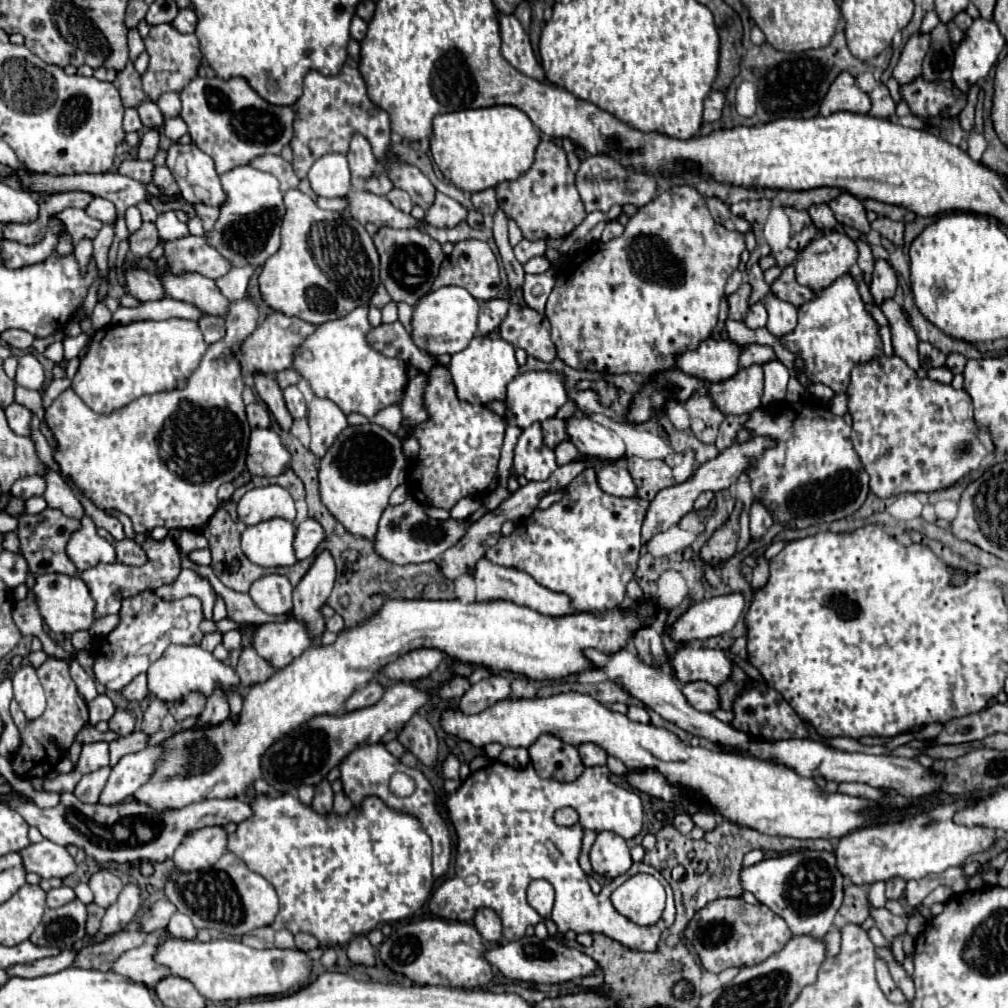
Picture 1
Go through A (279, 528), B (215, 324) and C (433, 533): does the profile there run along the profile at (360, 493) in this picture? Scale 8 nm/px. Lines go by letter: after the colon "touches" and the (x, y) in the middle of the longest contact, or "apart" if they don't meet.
A: apart
B: apart
C: touches (379, 522)

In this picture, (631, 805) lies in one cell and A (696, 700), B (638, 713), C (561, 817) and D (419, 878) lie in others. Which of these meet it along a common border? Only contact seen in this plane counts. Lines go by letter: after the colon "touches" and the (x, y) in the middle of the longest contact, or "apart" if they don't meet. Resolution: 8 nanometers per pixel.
A: apart
B: apart
C: touches (566, 825)
D: touches (430, 895)

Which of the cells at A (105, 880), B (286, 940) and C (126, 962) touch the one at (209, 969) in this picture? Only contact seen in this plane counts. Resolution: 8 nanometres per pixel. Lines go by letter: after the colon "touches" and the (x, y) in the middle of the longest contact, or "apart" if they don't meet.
A: apart
B: touches (282, 948)
C: touches (160, 963)

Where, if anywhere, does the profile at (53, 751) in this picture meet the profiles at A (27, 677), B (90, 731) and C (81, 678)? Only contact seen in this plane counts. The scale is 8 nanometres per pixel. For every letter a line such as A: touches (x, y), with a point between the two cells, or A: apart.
A: touches (44, 696)
B: touches (80, 731)
C: touches (75, 684)

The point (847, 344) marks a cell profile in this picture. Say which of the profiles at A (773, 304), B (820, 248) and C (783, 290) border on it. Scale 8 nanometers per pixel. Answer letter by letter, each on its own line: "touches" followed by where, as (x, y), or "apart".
A: touches (794, 327)
B: touches (831, 283)
C: touches (807, 301)

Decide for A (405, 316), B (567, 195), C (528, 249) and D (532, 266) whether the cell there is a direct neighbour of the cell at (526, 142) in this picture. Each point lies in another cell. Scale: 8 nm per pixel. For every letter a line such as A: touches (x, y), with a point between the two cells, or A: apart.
A: apart
B: touches (526, 171)
C: apart
D: apart

